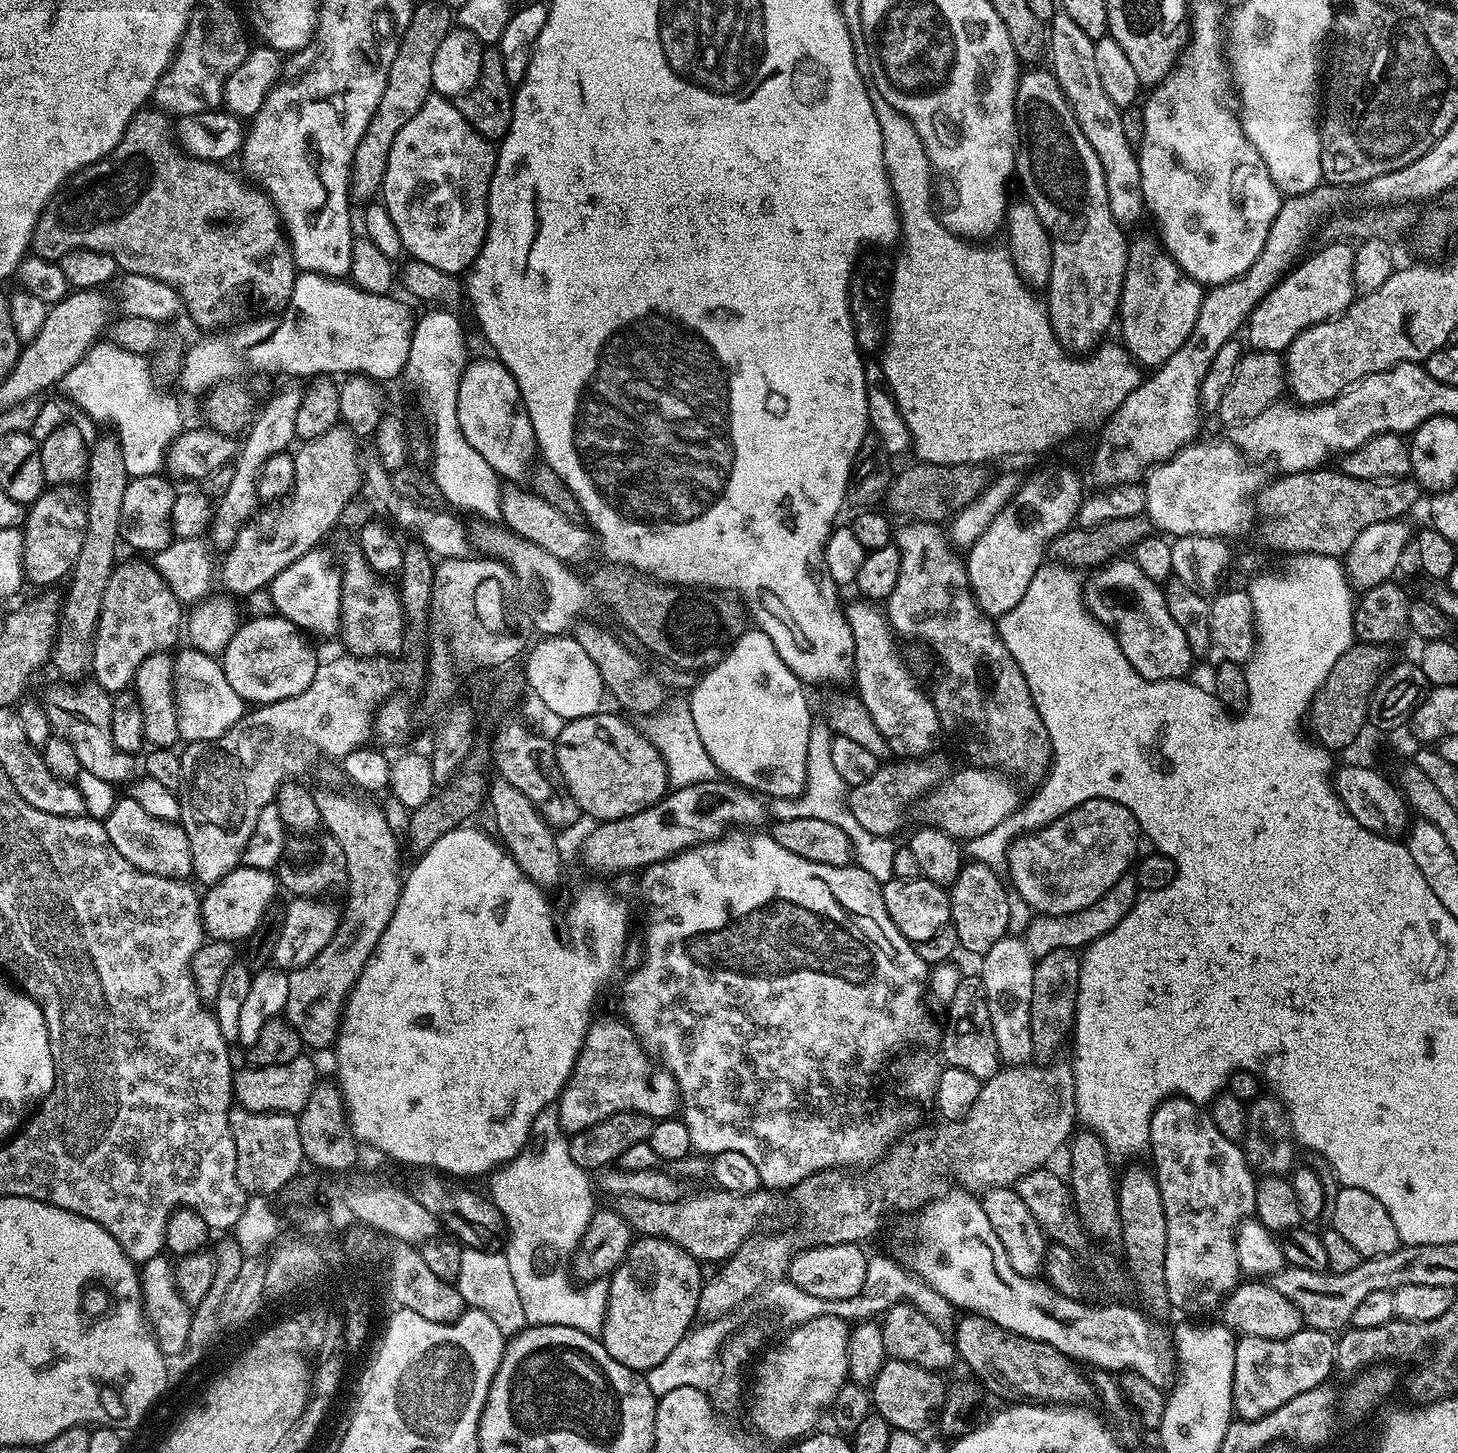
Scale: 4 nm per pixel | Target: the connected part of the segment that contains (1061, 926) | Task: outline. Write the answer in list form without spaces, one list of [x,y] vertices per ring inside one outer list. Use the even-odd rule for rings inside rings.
[[[1126,874],[1121,880],[1114,882],[1114,886],[1110,886],[1110,890],[1106,890],[1106,894],[1102,894],[1102,898],[1097,904],[1091,904],[1070,914],[1058,914],[1057,916],[1033,915],[1028,928],[1022,935],[1024,945],[1032,951],[1033,957],[1036,958],[1063,948],[1083,950],[1112,930],[1132,909],[1137,899],[1136,881],[1131,875]]]

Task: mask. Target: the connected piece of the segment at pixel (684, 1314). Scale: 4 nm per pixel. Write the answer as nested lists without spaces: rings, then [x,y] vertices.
[[[640,1236],[633,1239],[623,1262],[616,1267],[615,1272],[611,1273],[607,1281],[609,1284],[606,1285],[608,1309],[604,1315],[602,1342],[610,1358],[622,1362],[622,1366],[630,1370],[647,1374],[651,1368],[658,1366],[670,1354],[670,1350],[673,1350],[674,1346],[682,1340],[697,1319],[697,1306],[702,1285],[699,1268],[701,1267],[698,1262],[689,1252],[683,1252],[678,1245],[666,1239],[659,1236]]]

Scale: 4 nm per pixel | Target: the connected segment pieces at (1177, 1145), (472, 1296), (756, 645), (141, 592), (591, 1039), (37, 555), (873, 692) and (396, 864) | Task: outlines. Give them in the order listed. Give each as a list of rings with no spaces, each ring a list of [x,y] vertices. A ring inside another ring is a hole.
[[[1178,1095],[1171,1098],[1160,1100],[1150,1118],[1150,1134],[1148,1135],[1148,1144],[1152,1148],[1152,1164],[1156,1185],[1162,1194],[1162,1210],[1166,1210],[1166,1290],[1168,1291],[1167,1303],[1173,1304],[1176,1308],[1188,1308],[1192,1304],[1192,1300],[1196,1304],[1200,1304],[1203,1300],[1208,1300],[1211,1296],[1217,1298],[1223,1297],[1232,1291],[1241,1277],[1240,1263],[1236,1257],[1236,1241],[1234,1239],[1234,1231],[1236,1225],[1243,1219],[1251,1217],[1256,1210],[1256,1186],[1257,1177],[1248,1167],[1248,1163],[1244,1158],[1243,1147],[1237,1141],[1226,1138],[1222,1134],[1222,1130],[1218,1130],[1218,1126],[1214,1126],[1211,1115],[1201,1105],[1193,1104],[1191,1100]]]
[[[470,1246],[463,1249],[460,1258],[460,1270],[454,1281],[455,1288],[463,1296],[465,1305],[480,1309],[493,1319],[499,1332],[505,1338],[511,1338],[527,1327],[525,1311],[521,1299],[514,1287],[509,1263],[501,1251],[490,1252],[487,1248]]]
[[[749,627],[736,639],[728,653],[701,676],[704,677],[693,686],[686,707],[694,718],[698,738],[702,738],[702,746],[706,754],[710,754],[717,773],[733,784],[751,788],[764,798],[799,797],[808,787],[808,747],[814,727],[814,708],[810,696],[808,700],[804,693],[805,685],[792,673],[790,666],[782,662],[778,650],[774,650],[774,642],[770,642],[759,628]]]
[[[117,566],[112,569],[112,577],[110,582],[106,582],[106,594],[102,594],[102,610],[100,611],[100,617],[98,618],[98,626],[96,627],[96,637],[94,638],[94,658],[92,659],[91,675],[96,676],[95,683],[99,687],[103,688],[105,692],[109,694],[115,694],[117,692],[123,692],[132,683],[132,679],[136,677],[136,671],[138,666],[142,666],[142,662],[154,652],[171,649],[171,644],[176,639],[181,639],[182,636],[182,612],[180,616],[180,608],[182,608],[182,602],[177,599],[174,593],[168,588],[168,584],[163,579],[157,576],[150,568],[140,568],[135,572],[132,568],[123,568],[123,566]]]
[[[612,1016],[593,1019],[588,1026],[584,1048],[576,1060],[568,1085],[560,1091],[560,1099],[555,1105],[560,1124],[565,1133],[581,1132],[619,1112],[641,1112],[653,1118],[672,1118],[677,1115],[680,1104],[680,1091],[676,1079],[668,1072],[663,1063],[651,1060],[649,1049],[640,1043],[636,1031],[623,1019]]]
[[[71,483],[45,487],[23,517],[24,574],[31,583],[32,580],[36,584],[63,581],[76,564],[78,550],[82,550],[82,538],[86,534],[88,509],[81,489],[79,492],[74,487]]]
[[[860,603],[864,604],[852,604],[843,609],[844,617],[848,620],[854,638],[854,656],[852,658],[852,672],[854,677],[856,676],[854,691],[866,706],[866,710],[870,710],[870,718],[874,718],[874,726],[878,726],[882,738],[886,738],[888,747],[893,753],[905,754],[907,757],[921,756],[931,749],[928,747],[935,742],[936,735],[941,735],[942,732],[940,719],[932,705],[931,695],[925,689],[924,692],[920,689],[920,684],[912,677],[907,662],[900,657],[900,648],[896,645],[898,637],[892,631],[887,615],[881,609],[879,612],[876,609],[879,607],[875,603]]]
[[[317,787],[314,791],[321,825],[327,835],[334,837],[338,846],[342,846],[342,854],[346,854],[348,901],[344,904],[334,938],[330,938],[328,945],[306,966],[288,972],[290,994],[286,998],[283,1015],[288,1024],[294,1026],[301,1045],[308,1047],[309,1044],[312,1048],[331,1049],[335,1045],[348,993],[378,946],[382,930],[390,926],[402,887],[401,845],[386,824],[381,805],[376,802],[367,804],[359,800],[364,798],[356,796],[347,796],[336,788]]]

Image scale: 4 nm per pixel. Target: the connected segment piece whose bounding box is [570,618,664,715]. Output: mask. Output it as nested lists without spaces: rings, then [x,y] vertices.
[[[582,618],[576,621],[570,629],[570,636],[573,643],[580,646],[593,661],[609,697],[613,697],[625,709],[622,709],[625,713],[657,713],[664,706],[664,688],[661,682],[612,633],[587,620]]]

